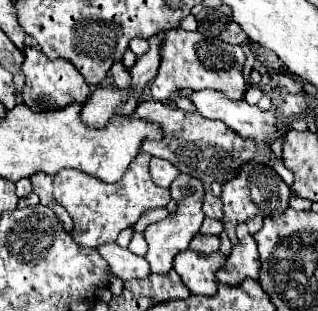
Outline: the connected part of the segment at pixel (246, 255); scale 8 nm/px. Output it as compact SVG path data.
M237 225L239 243L233 245L231 253L225 257L221 269L215 273L219 283L239 285L245 277L257 279L259 275L259 251L247 225Z

